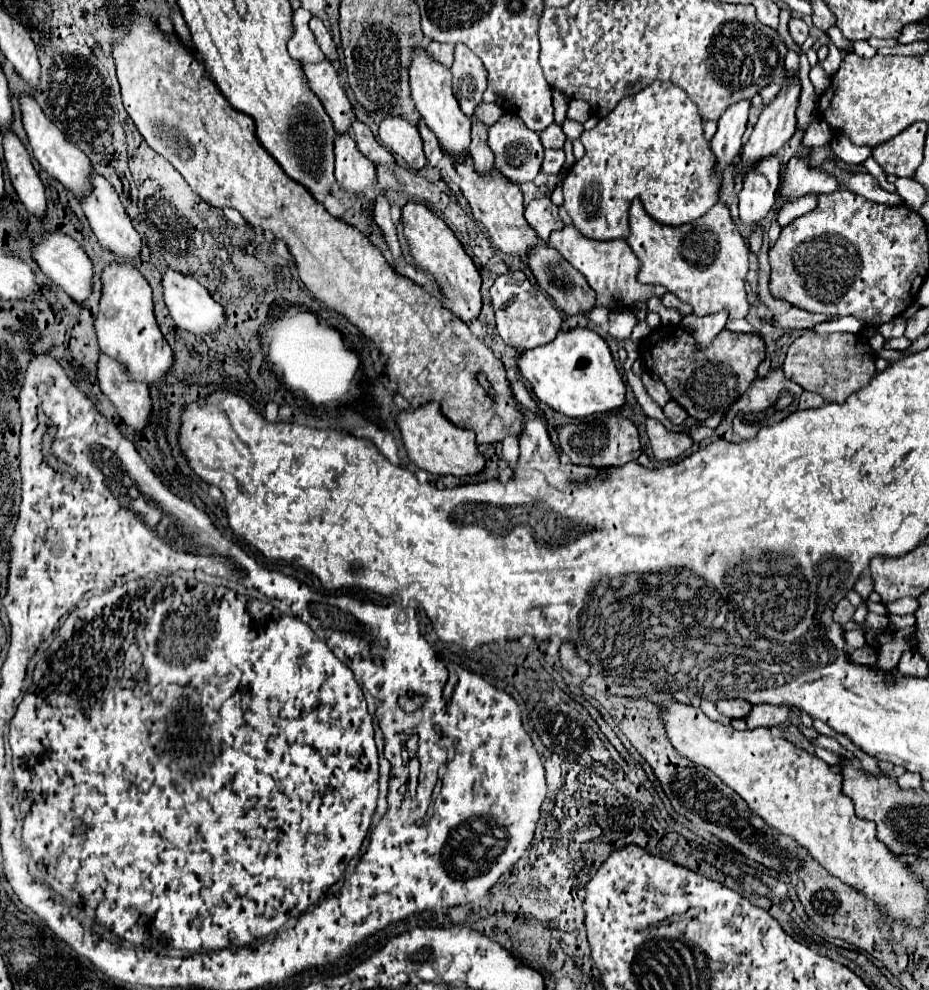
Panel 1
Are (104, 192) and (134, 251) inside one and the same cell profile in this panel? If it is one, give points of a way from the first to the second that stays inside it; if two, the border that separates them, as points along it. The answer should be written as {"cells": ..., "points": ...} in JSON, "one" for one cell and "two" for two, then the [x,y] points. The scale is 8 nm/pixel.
{"cells":"one","points":[[119,241]]}

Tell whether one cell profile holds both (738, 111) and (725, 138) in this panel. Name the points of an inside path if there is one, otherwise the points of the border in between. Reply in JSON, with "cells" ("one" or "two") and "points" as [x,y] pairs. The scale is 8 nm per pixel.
{"cells":"one","points":[[733,126]]}

